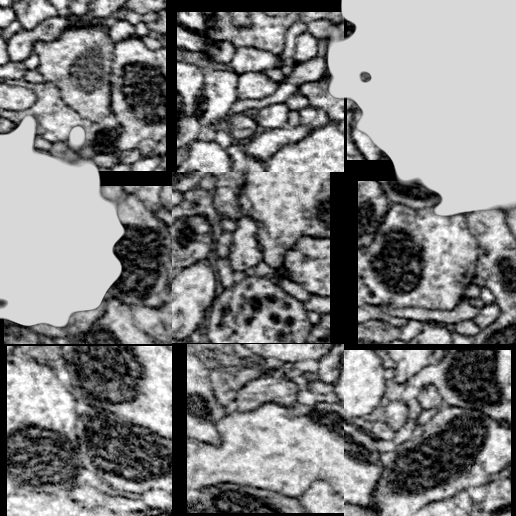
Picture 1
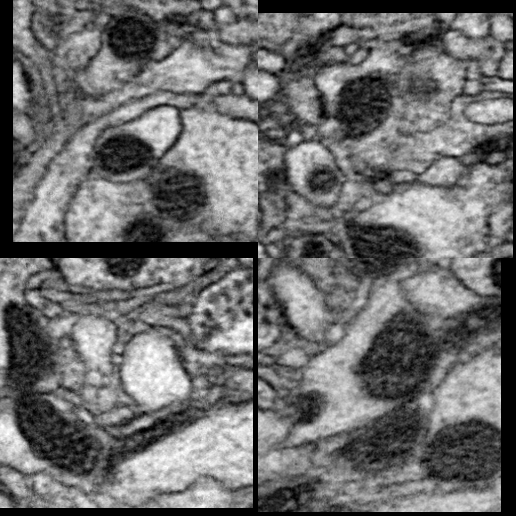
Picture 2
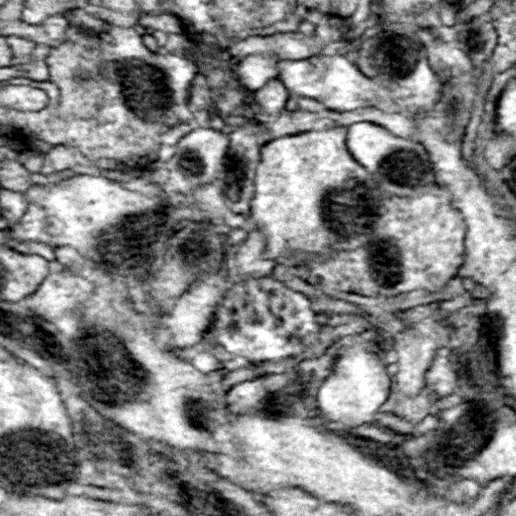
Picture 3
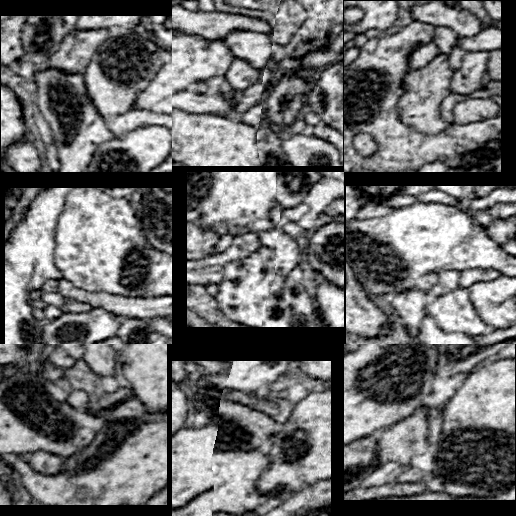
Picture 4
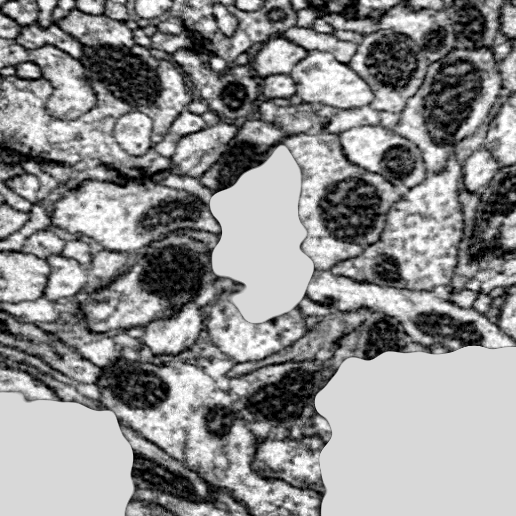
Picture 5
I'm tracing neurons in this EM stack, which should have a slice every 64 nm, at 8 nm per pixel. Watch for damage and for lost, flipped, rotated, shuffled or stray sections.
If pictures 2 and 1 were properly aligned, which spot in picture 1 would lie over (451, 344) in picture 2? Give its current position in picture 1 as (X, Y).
(54, 351)

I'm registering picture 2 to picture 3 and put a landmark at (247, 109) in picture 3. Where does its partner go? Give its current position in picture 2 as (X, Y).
(265, 122)

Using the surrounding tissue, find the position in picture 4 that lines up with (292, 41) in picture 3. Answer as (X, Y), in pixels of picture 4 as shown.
(222, 22)

